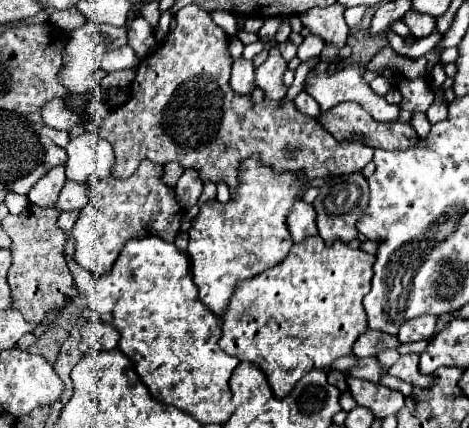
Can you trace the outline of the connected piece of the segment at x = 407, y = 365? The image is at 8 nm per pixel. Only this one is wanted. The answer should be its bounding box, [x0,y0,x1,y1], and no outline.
[387,354,433,388]

